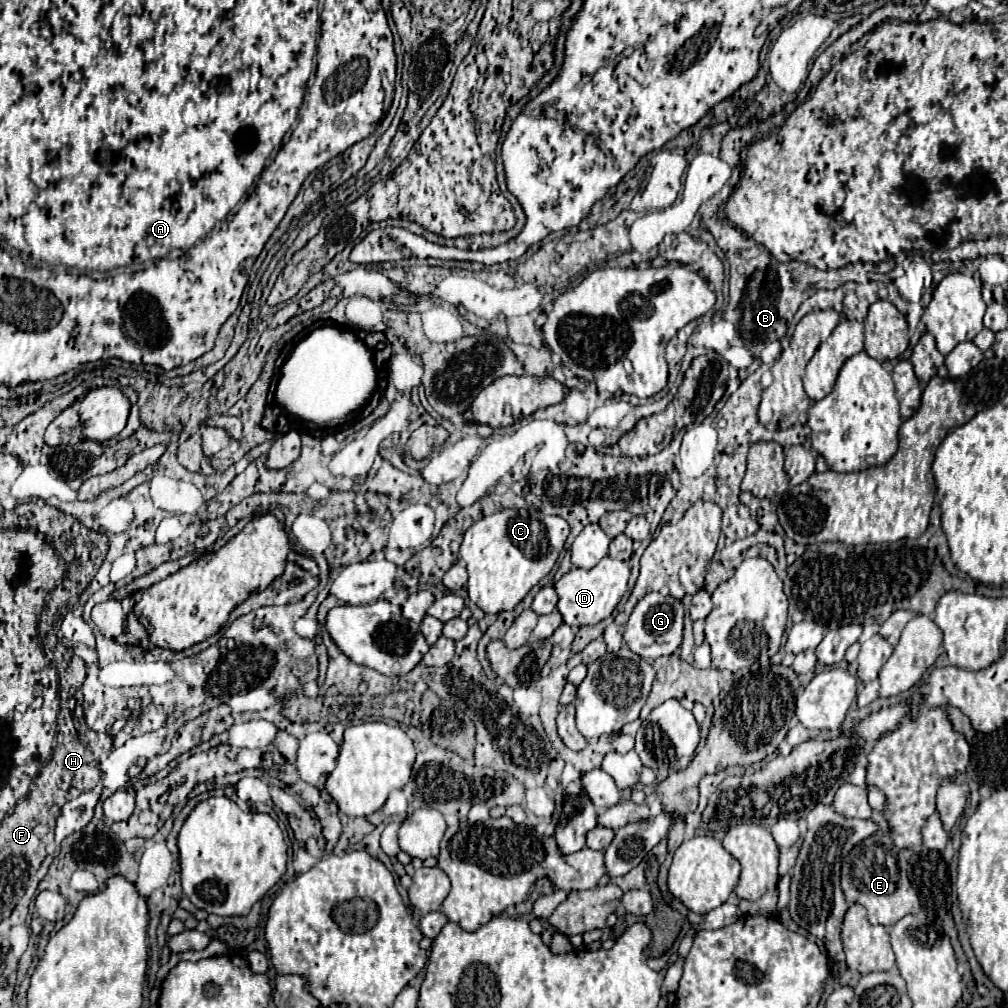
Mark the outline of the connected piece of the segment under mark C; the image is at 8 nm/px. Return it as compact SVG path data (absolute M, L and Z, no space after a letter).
M504 509L474 523L460 547L460 559L468 569L468 595L484 613L512 611L524 595L550 573L564 549L570 529L562 517L550 517L536 509Z

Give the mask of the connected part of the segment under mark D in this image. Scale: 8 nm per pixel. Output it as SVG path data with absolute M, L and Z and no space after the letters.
M604 557L596 567L590 571L582 569L570 569L560 581L554 583L554 589L558 593L558 611L562 615L562 621L566 625L596 625L602 619L610 617L610 613L616 609L618 601L628 589L628 577L630 577L630 567L620 561L620 559L610 559Z

